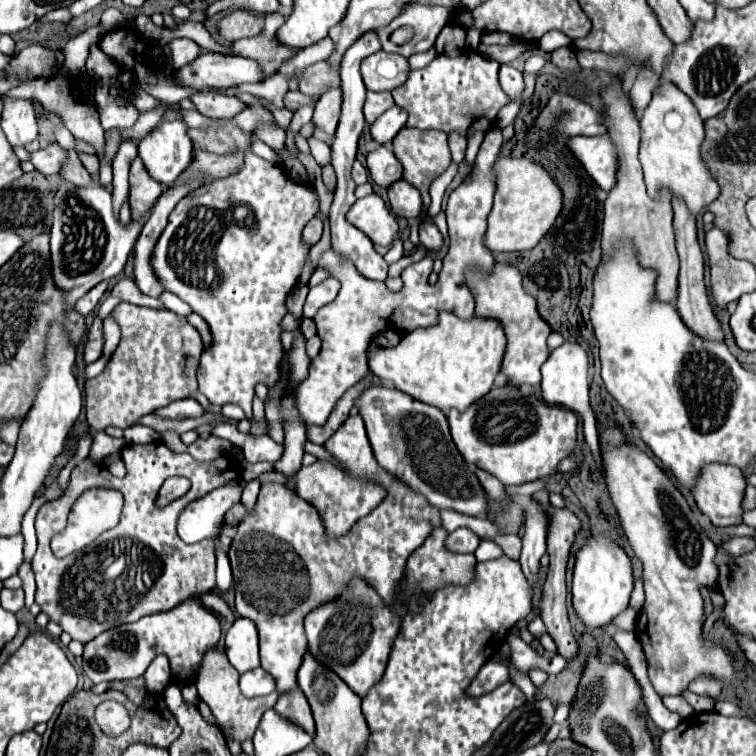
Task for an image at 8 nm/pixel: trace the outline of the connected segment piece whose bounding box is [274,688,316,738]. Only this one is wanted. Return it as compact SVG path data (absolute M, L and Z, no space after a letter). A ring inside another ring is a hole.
M300 688L294 690L294 692L290 692L288 696L282 696L282 698L276 702L274 710L280 712L280 716L284 716L286 720L292 720L292 722L300 724L300 728L304 728L304 730L314 738L314 734L316 734L314 718L312 718L308 700L306 700L306 696L302 694Z

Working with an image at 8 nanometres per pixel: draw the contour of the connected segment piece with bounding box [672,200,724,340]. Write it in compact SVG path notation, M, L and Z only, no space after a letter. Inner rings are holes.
M672 200L672 208L674 208L676 252L680 256L676 308L678 308L684 324L688 324L688 328L692 332L696 332L698 336L702 336L706 340L724 340L724 334L720 330L720 322L714 316L714 310L708 302L708 294L706 294L706 286L704 286L704 256L702 256L702 250L698 246L698 238L696 238L696 218L692 216L692 212L688 212L688 208L684 208L684 200Z

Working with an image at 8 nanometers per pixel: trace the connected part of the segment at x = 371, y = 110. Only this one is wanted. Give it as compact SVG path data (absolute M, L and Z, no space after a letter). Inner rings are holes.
M368 92L366 104L364 104L366 122L372 124L378 116L382 116L392 106L394 106L394 100L392 100L390 92Z

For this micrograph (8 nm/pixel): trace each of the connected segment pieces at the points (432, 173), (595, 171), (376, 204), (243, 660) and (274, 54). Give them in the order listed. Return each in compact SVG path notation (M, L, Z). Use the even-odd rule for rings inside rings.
M402 128L398 134L396 134L396 140L392 142L392 148L394 148L394 154L396 158L400 160L400 164L404 166L404 176L402 180L406 180L408 184L416 186L422 194L423 210L418 218L413 220L410 224L410 241L416 246L419 240L419 225L421 218L424 216L424 210L428 210L428 204L430 204L430 194L428 194L428 188L432 184L432 180L436 176L440 176L452 162L452 156L450 156L450 150L448 150L448 142L446 142L446 134L440 132L440 130L416 130L416 128Z
M574 136L568 140L568 150L576 160L582 164L582 168L592 176L598 188L608 192L616 182L616 148L610 142L610 138L604 136Z
M378 194L356 200L348 210L348 222L360 228L376 246L390 246L398 234L396 216L386 208Z
M236 618L236 622L232 624L226 636L226 650L228 650L228 662L240 674L260 666L258 630L252 620Z
M274 12L272 16L266 16L264 34L260 38L236 40L234 44L230 44L232 54L256 60L262 68L264 78L274 76L284 62L294 58L294 52L296 52L296 50L292 50L292 48L288 48L288 46L284 46L276 40L276 30L284 24L284 20L286 18L280 12Z

